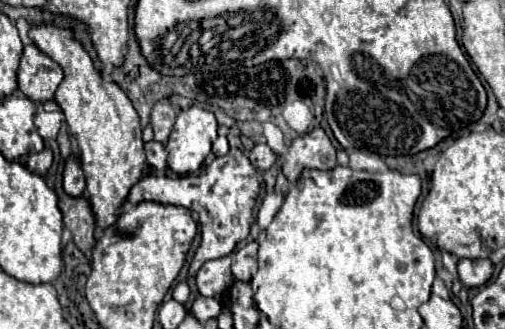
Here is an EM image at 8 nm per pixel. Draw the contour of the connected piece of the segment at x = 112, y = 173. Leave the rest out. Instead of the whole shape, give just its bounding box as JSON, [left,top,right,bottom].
[29,25,145,229]

